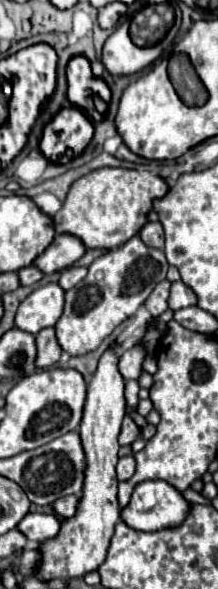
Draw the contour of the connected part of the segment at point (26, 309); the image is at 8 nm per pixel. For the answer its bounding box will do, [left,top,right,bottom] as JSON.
[16,283,64,333]

